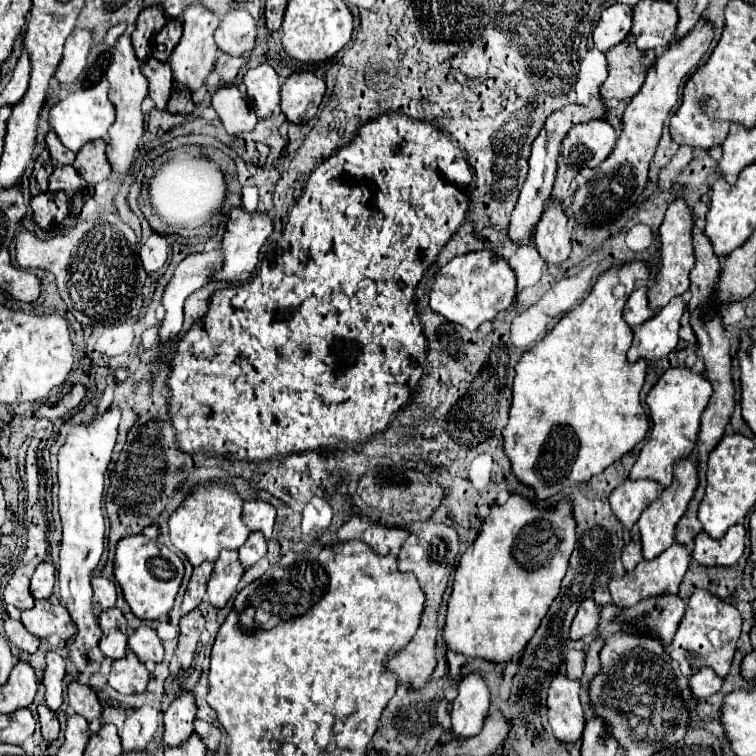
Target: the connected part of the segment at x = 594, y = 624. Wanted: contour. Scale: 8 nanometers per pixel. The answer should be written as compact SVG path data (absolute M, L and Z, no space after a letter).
M584 599L570 627L570 639L582 639L598 629L598 607L594 599Z

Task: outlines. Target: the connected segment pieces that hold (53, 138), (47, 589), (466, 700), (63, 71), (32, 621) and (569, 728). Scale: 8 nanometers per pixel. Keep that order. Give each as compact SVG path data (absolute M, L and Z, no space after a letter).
M48 131L48 135L46 135L46 147L48 147L52 159L54 159L56 163L60 163L60 165L64 165L64 163L74 163L74 159L76 159L76 153L70 151L70 149L66 149L66 147L60 143L60 139L58 139L58 135L56 135L54 131Z
M40 563L30 579L30 593L34 599L50 599L54 589L54 565L52 563Z
M478 673L466 675L458 685L458 697L452 701L452 735L474 737L480 733L490 707L490 691Z
M76 29L66 39L62 61L60 61L60 65L58 65L56 73L54 73L54 77L62 85L74 83L78 79L78 75L82 73L82 69L86 65L88 51L90 51L90 39L92 39L92 35L86 29Z
M34 607L28 611L22 611L22 623L38 639L58 635L60 639L68 641L70 637L76 635L76 627L64 607L54 607L54 609Z
M556 675L548 689L548 721L558 741L572 743L582 737L584 713L580 703L580 681Z

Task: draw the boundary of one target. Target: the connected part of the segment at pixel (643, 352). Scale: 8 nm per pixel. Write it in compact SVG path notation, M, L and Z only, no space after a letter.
M674 297L662 311L656 311L646 323L634 329L634 341L628 351L628 361L636 363L644 359L646 363L654 363L664 359L678 343L680 319L686 313L686 303L682 297Z

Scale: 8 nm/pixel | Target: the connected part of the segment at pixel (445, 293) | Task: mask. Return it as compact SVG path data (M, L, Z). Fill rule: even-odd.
M472 251L454 257L448 265L438 269L434 287L430 291L430 309L450 323L458 323L468 331L476 331L484 321L492 321L496 313L510 307L516 297L516 275L504 259L488 251Z

